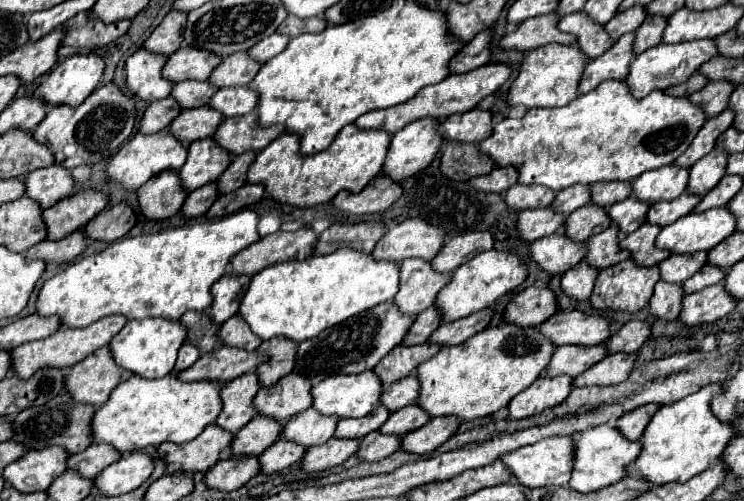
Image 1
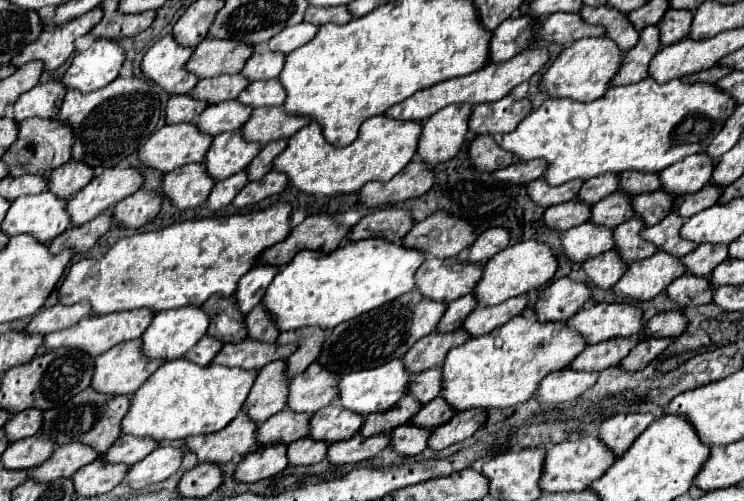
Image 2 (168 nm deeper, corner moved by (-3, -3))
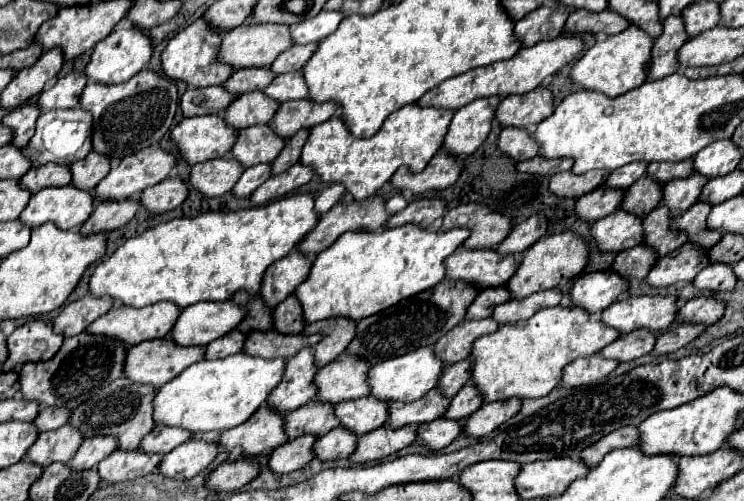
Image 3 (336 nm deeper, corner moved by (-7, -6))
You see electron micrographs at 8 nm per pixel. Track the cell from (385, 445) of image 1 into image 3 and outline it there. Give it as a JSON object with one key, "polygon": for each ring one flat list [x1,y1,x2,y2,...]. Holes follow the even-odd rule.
{"polygon":[[444,417,440,419,434,419,430,423,420,423,416,427,416,435,418,435,418,441,432,449,432,451,440,451,444,449,446,445,450,445,458,435,462,433,462,423,458,421,448,421]]}

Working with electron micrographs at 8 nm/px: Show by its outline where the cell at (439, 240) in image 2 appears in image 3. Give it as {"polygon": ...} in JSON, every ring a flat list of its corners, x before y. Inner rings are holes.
{"polygon":[[468,203,450,209,442,217,440,231,450,231,454,227,464,227,470,231,470,237,462,243,466,249,494,249,510,229,510,217,490,211,484,205]]}

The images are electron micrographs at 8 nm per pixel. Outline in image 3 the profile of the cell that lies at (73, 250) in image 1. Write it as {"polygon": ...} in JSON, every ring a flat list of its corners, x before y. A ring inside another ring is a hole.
{"polygon":[[106,201,100,203,88,221,80,227,82,235,94,235,100,231,112,231,124,227,138,211,138,201]]}

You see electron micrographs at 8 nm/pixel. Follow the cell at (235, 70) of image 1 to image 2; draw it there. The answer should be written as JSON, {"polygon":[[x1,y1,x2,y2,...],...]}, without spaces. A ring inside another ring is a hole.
{"polygon":[[258,48,252,58,246,62,242,74,248,80,270,80,276,78,280,74,280,70,284,68,284,54,276,54,268,48]]}

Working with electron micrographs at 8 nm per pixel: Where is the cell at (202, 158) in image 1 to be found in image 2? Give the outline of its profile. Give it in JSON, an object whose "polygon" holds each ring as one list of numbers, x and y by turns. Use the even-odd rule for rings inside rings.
{"polygon":[[240,130,218,134,214,136,214,142,206,156,208,174,214,180,224,180,244,170,260,150,262,150,260,144,244,142,244,138,240,138]]}

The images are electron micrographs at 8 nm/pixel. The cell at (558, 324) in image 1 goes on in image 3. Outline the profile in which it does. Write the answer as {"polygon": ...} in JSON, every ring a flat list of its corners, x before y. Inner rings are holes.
{"polygon":[[628,297,618,299,602,311,602,323,618,329,620,333,630,333,634,329,650,329,652,333,662,333,676,319,676,297]]}

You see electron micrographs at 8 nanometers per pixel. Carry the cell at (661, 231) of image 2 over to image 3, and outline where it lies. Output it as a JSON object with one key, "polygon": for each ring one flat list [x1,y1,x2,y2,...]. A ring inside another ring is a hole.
{"polygon":[[694,203,682,217,672,221,670,227,674,231,684,231,688,235,688,243,698,245,700,249,710,249,722,239,720,233,712,233,710,229,706,229,706,217,710,209,712,207,704,203]]}

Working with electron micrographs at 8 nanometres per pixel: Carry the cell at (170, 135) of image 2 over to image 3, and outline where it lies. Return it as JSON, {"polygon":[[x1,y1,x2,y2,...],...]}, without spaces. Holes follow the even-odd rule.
{"polygon":[[220,115,182,119,170,133,170,141,188,165,226,157,236,139,236,129,228,127]]}

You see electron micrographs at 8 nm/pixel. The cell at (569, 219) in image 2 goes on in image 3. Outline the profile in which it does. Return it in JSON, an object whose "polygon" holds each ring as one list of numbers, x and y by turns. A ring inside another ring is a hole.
{"polygon":[[600,185,592,193,586,193,584,197,578,197,576,205,574,205,574,211,586,223,598,221,598,219,602,219,602,217,606,217,606,215,610,215,612,211,618,209,618,205,622,201,622,193,624,191,606,189,606,185]]}

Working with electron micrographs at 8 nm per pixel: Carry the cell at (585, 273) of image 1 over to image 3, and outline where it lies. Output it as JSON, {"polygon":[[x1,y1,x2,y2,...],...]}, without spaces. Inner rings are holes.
{"polygon":[[636,245,632,249,624,249,616,255,614,263,612,263,612,271,616,275,620,275,622,279,644,279,648,275,648,269,654,265,656,261,656,253,652,253,652,249,648,249,648,245]]}

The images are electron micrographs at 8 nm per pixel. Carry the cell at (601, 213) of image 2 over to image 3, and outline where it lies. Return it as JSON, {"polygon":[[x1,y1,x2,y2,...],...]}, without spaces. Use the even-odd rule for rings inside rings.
{"polygon":[[640,177,634,185,624,191,624,199,618,209,628,211,636,217,644,217,660,203,660,185,652,177]]}

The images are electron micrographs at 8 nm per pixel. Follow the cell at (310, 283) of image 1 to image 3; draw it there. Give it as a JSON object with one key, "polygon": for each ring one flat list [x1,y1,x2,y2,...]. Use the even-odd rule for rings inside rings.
{"polygon":[[416,225,380,233,344,233,344,237,314,257,308,277,294,291,302,305,304,321,314,323,330,317,360,321,396,305,400,299,434,287,444,279,444,257,452,255,466,237,466,229,438,233]]}

